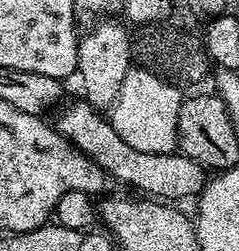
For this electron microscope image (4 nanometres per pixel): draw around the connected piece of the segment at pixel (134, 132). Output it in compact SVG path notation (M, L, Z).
M134 67L124 83L120 83L120 95L116 95L108 110L108 120L130 147L144 152L173 153L178 148L178 120L183 100L184 93L178 85L170 84L148 68Z

